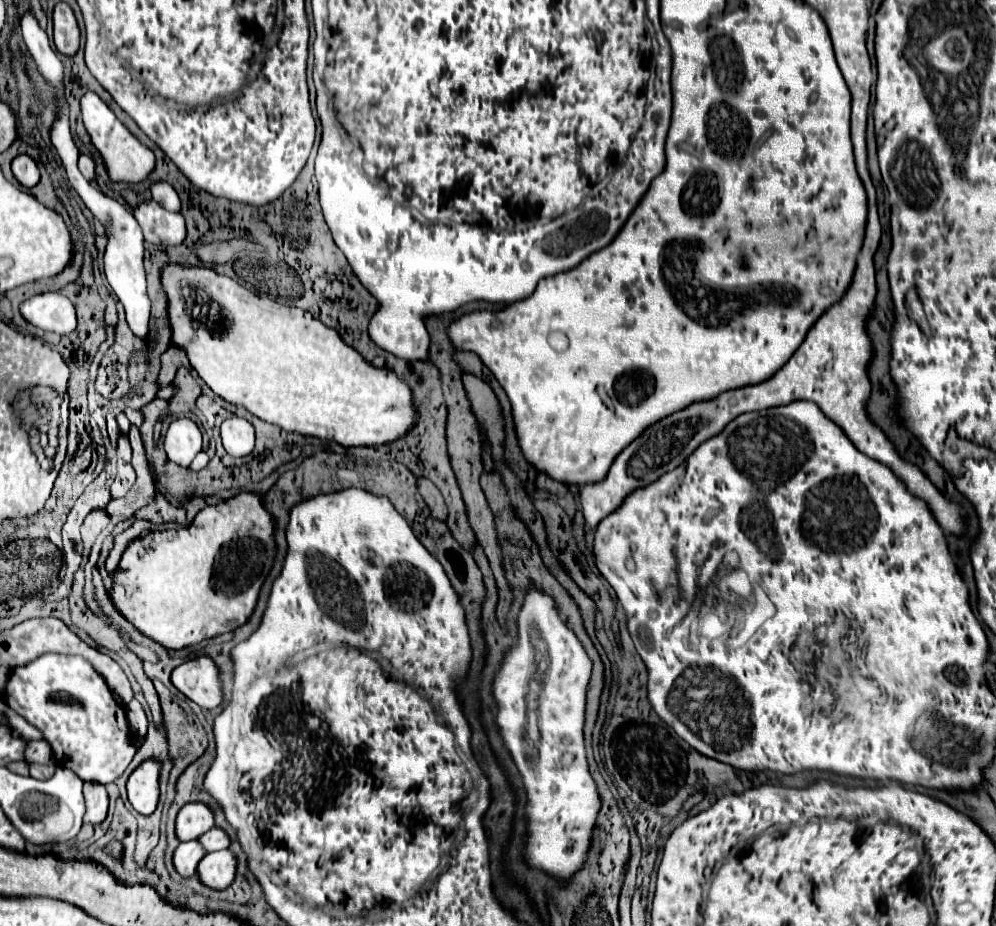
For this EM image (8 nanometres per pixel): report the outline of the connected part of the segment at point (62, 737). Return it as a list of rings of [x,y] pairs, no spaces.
[[[47,653],[41,655],[37,661],[15,667],[5,687],[5,701],[13,711],[17,711],[31,725],[43,731],[43,739],[51,745],[57,761],[73,769],[83,781],[93,781],[101,785],[113,783],[117,777],[121,777],[137,751],[137,747],[131,743],[133,733],[129,729],[123,705],[113,697],[113,693],[105,685],[105,679],[101,679],[99,673],[83,657]]]

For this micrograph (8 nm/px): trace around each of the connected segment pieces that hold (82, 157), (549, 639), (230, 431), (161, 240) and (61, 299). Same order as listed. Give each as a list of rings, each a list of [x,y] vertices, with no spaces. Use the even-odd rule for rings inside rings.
[[[79,153],[79,169],[85,175],[85,179],[95,179],[95,169],[93,169],[93,159],[85,153]]]
[[[531,589],[529,597],[525,597],[523,609],[519,611],[517,625],[519,643],[515,645],[515,659],[507,659],[495,677],[493,693],[495,701],[499,703],[497,725],[527,787],[529,829],[525,841],[525,859],[529,865],[543,869],[557,879],[569,879],[585,863],[585,851],[591,845],[597,809],[601,807],[597,785],[587,769],[583,743],[585,693],[591,677],[591,661],[583,645],[577,643],[575,633],[557,617],[557,609],[549,595]]]
[[[225,419],[221,423],[221,441],[231,457],[245,457],[255,447],[255,429],[247,419]]]
[[[145,201],[133,211],[137,223],[143,229],[145,241],[157,243],[157,245],[171,245],[185,241],[187,229],[185,219],[179,213],[169,213],[167,209],[161,209],[155,201]]]
[[[61,293],[33,295],[19,305],[19,311],[27,323],[45,331],[55,331],[59,335],[69,335],[77,327],[75,307]]]

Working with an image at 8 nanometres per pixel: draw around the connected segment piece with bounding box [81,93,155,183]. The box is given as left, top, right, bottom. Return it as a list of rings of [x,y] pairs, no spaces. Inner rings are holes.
[[[85,93],[81,97],[81,115],[83,115],[83,125],[91,137],[91,143],[99,151],[111,181],[141,183],[153,173],[155,169],[153,151],[145,147],[135,135],[131,135],[131,131],[113,115],[113,111],[107,107],[107,103],[97,93]]]

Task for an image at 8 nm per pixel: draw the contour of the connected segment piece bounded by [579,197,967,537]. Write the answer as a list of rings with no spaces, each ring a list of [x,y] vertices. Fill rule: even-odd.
[[[869,197],[867,233],[865,233],[863,249],[857,259],[857,269],[855,269],[851,289],[845,293],[845,297],[839,303],[829,307],[819,317],[819,321],[809,329],[803,345],[793,353],[793,357],[783,365],[783,369],[779,369],[771,379],[767,379],[759,385],[749,385],[749,387],[721,393],[719,397],[715,397],[711,401],[701,401],[699,405],[689,405],[687,409],[677,411],[677,413],[657,421],[655,425],[647,427],[613,461],[607,477],[601,483],[585,485],[581,489],[579,503],[581,503],[581,513],[585,517],[585,523],[589,527],[597,527],[601,523],[601,519],[611,515],[625,501],[625,497],[629,493],[633,493],[639,487],[651,485],[661,475],[679,467],[703,441],[721,433],[725,429],[725,425],[731,423],[735,417],[749,413],[749,411],[761,411],[761,409],[769,409],[769,407],[787,405],[797,399],[807,399],[807,401],[817,403],[829,419],[833,419],[837,425],[841,425],[857,449],[865,451],[871,459],[877,459],[877,461],[885,463],[887,467],[891,467],[905,481],[907,489],[929,505],[929,509],[933,511],[937,523],[943,527],[945,533],[963,537],[967,533],[967,521],[965,521],[965,511],[963,511],[961,503],[943,495],[917,465],[901,459],[893,441],[879,427],[875,427],[875,423],[871,423],[871,419],[867,415],[867,401],[869,401],[869,393],[871,393],[867,367],[869,367],[869,361],[873,359],[873,343],[867,333],[867,321],[875,309],[877,285],[875,285],[873,255],[879,247],[879,241],[881,241],[881,223],[879,223],[879,213],[877,213],[877,203],[873,197]]]

